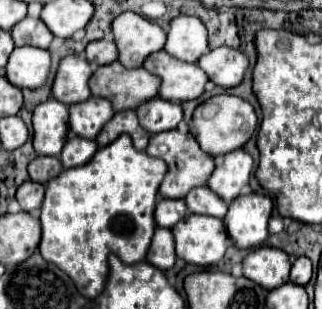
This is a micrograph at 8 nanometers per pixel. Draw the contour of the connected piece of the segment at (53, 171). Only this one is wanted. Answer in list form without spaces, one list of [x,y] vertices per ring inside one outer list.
[[[36,157],[28,165],[30,179],[32,181],[38,181],[38,183],[48,183],[60,171],[62,171],[62,165],[60,165],[60,159],[58,157]]]

